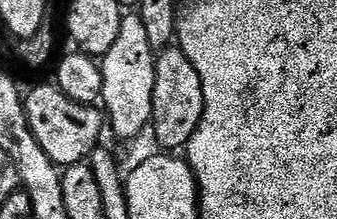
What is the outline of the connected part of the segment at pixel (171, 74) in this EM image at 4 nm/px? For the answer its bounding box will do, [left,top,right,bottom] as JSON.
[150,45,204,153]

